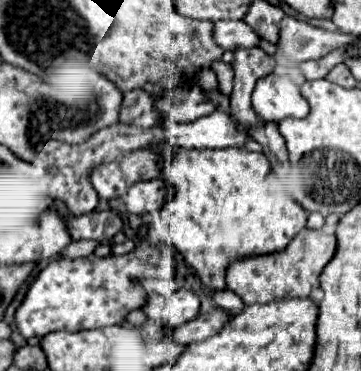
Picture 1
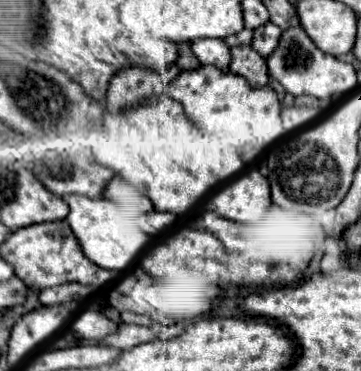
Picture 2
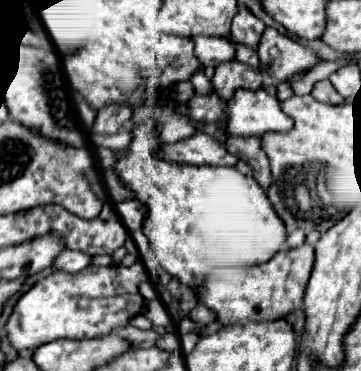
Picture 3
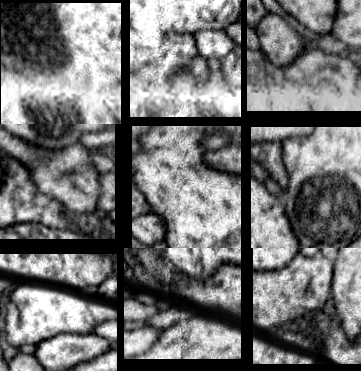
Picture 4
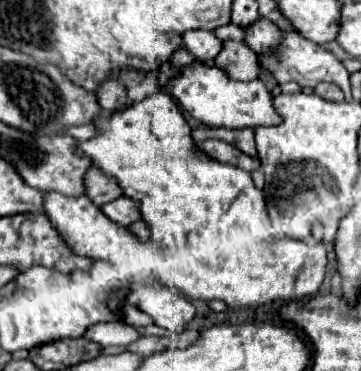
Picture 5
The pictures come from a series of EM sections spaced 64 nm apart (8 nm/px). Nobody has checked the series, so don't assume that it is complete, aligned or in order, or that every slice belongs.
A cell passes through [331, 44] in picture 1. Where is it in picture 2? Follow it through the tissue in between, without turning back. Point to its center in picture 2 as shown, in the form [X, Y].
[266, 39]

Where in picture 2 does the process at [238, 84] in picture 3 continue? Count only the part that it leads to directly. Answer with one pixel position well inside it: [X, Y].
[246, 61]

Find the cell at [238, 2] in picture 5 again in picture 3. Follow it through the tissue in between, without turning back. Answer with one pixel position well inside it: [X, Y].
[247, 28]

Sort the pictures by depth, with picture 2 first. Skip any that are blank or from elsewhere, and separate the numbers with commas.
2, 5, 4, 3, 1

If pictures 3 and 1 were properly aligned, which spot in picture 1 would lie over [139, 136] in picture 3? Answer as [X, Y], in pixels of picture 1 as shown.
[162, 116]

